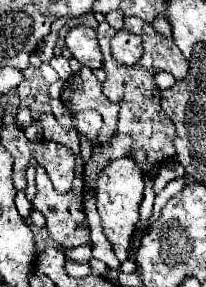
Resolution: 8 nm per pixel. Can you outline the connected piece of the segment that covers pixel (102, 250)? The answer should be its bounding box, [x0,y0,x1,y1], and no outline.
[83,188,119,270]

